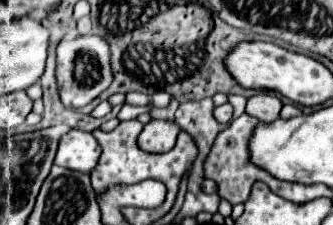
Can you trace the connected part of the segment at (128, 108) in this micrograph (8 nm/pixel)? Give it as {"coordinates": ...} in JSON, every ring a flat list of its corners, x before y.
{"coordinates":[[123,104,121,106,121,110,119,110,119,114,117,114,117,118,119,121,131,120,131,118,137,118,139,114,149,112,149,108,147,106,131,106,131,104]]}

